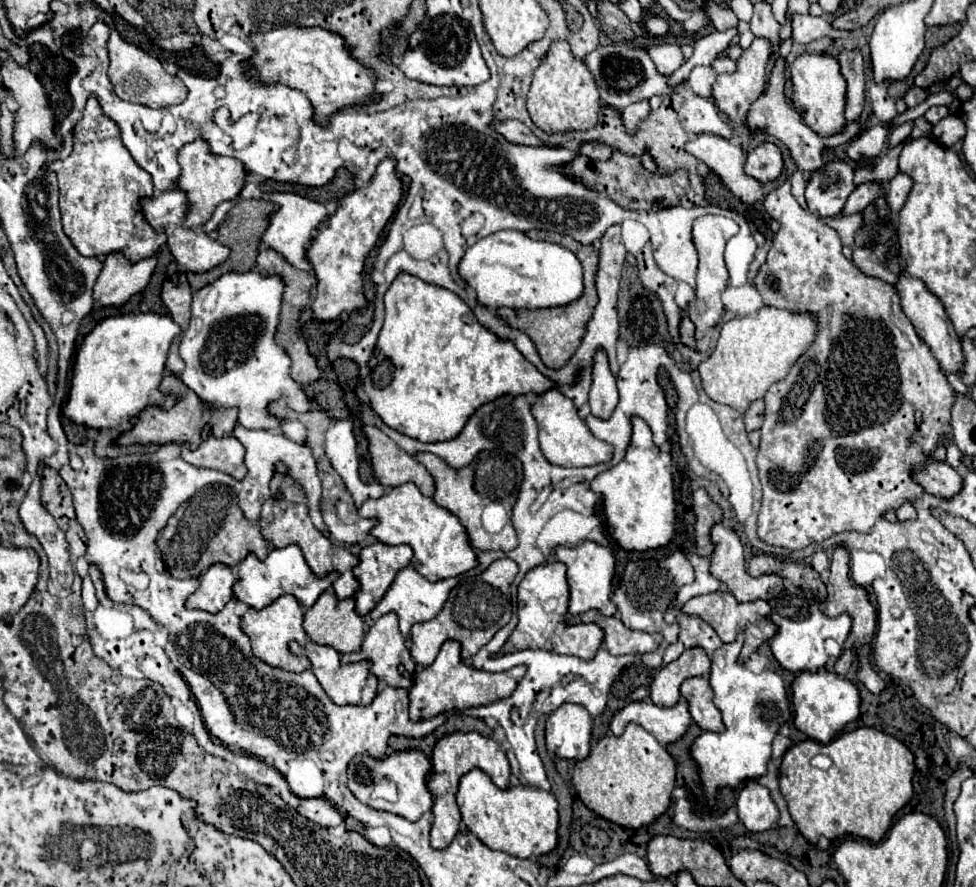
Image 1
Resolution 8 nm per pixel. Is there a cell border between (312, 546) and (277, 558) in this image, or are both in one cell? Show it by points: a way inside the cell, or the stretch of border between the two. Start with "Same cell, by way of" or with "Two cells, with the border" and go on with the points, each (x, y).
Two cells, with the border (270, 548), (282, 548), (293, 544), (299, 545), (306, 558), (306, 563), (316, 574)

